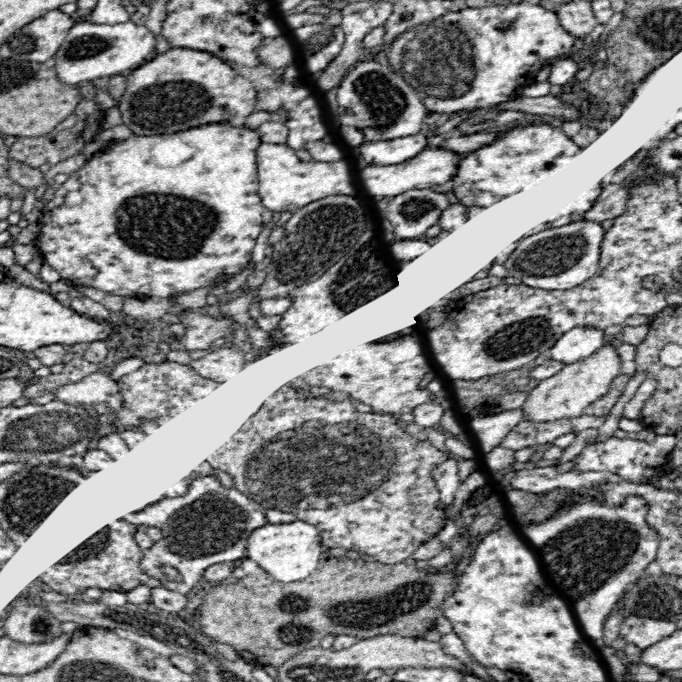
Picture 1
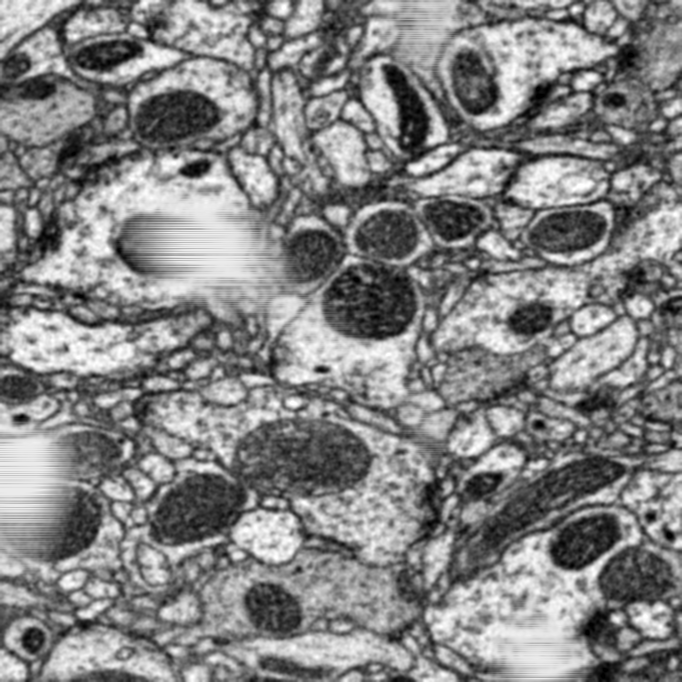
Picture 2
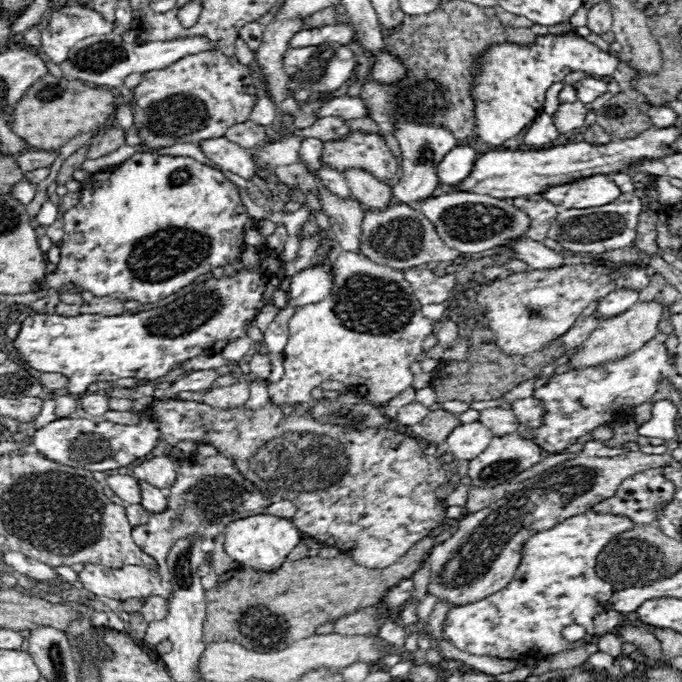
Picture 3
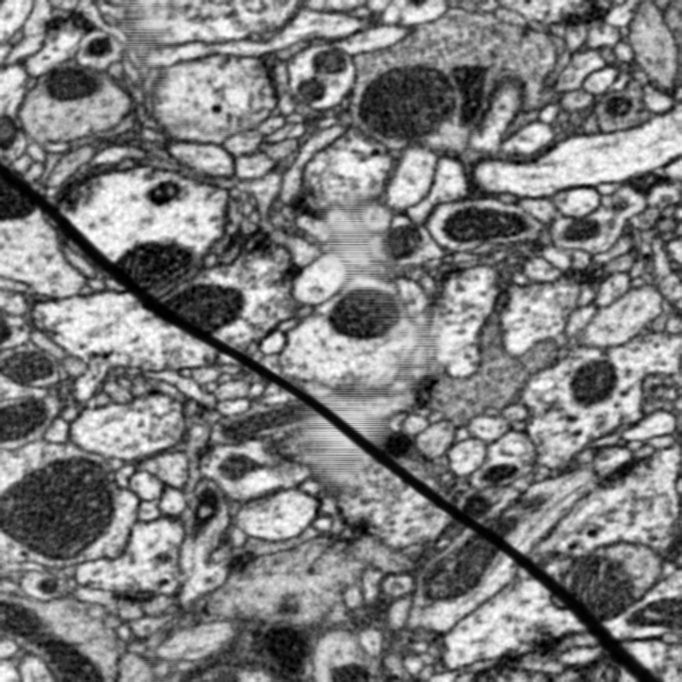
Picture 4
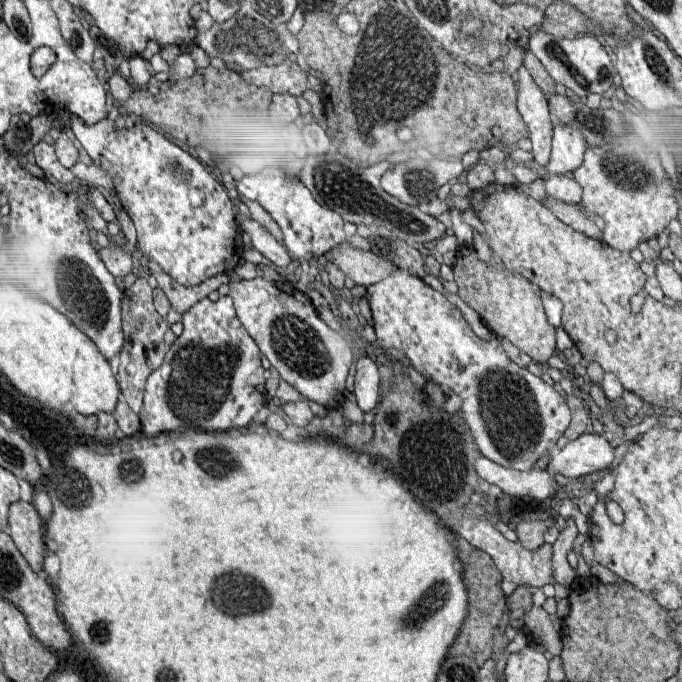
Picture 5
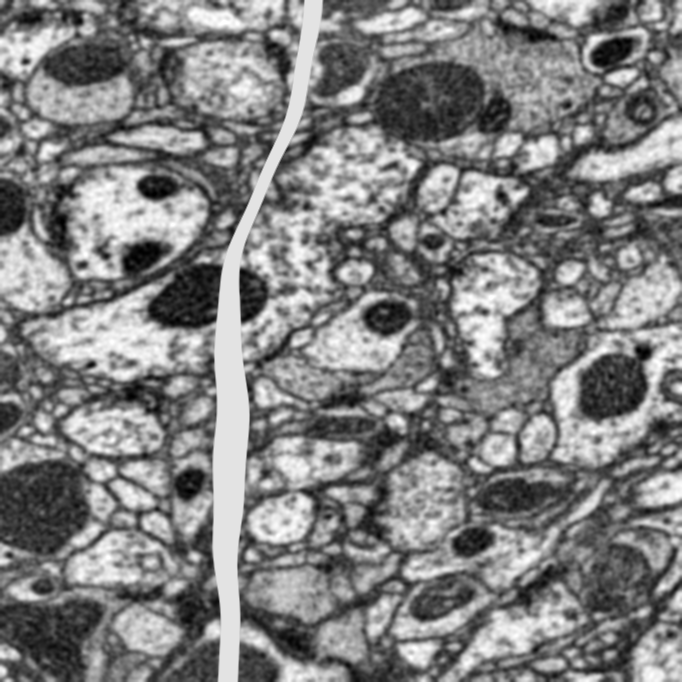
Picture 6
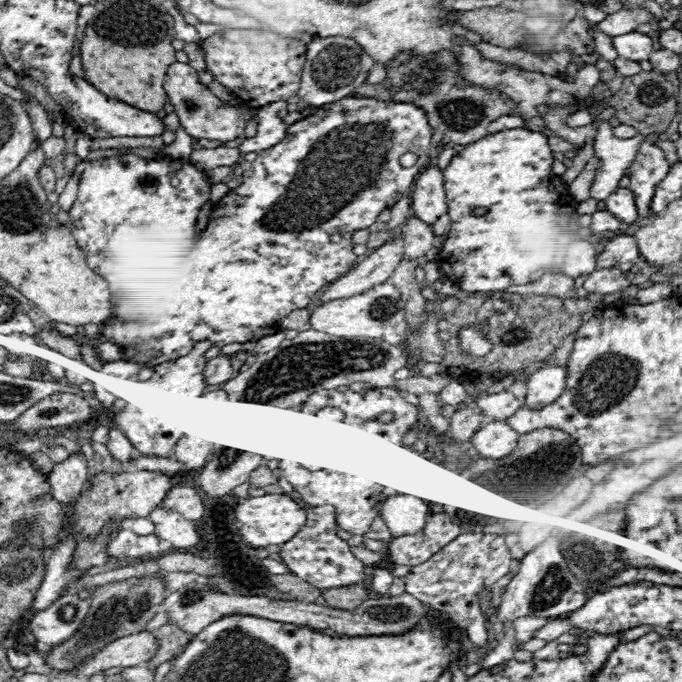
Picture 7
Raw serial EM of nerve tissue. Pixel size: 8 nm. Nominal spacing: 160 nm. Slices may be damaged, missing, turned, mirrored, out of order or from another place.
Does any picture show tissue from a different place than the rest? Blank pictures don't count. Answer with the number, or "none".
5

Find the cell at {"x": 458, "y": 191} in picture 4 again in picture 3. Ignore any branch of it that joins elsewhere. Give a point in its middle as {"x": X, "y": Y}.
{"x": 458, "y": 164}

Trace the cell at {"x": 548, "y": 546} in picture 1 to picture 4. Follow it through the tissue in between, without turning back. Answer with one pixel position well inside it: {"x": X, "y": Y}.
{"x": 519, "y": 620}

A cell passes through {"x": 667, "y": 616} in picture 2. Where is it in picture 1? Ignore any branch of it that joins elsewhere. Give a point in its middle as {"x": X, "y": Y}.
{"x": 643, "y": 631}

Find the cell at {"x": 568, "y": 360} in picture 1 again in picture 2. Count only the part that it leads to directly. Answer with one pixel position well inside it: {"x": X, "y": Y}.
{"x": 590, "y": 320}

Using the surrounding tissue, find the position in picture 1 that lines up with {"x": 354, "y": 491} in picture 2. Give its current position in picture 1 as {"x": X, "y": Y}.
{"x": 372, "y": 492}

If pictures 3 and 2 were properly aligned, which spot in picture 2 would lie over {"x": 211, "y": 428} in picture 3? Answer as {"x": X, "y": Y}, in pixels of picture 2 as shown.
{"x": 213, "y": 424}

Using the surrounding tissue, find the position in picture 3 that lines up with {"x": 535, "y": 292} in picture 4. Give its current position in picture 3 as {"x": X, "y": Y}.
{"x": 551, "y": 285}

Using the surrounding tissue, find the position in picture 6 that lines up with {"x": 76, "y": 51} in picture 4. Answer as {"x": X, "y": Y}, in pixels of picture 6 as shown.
{"x": 69, "y": 41}

